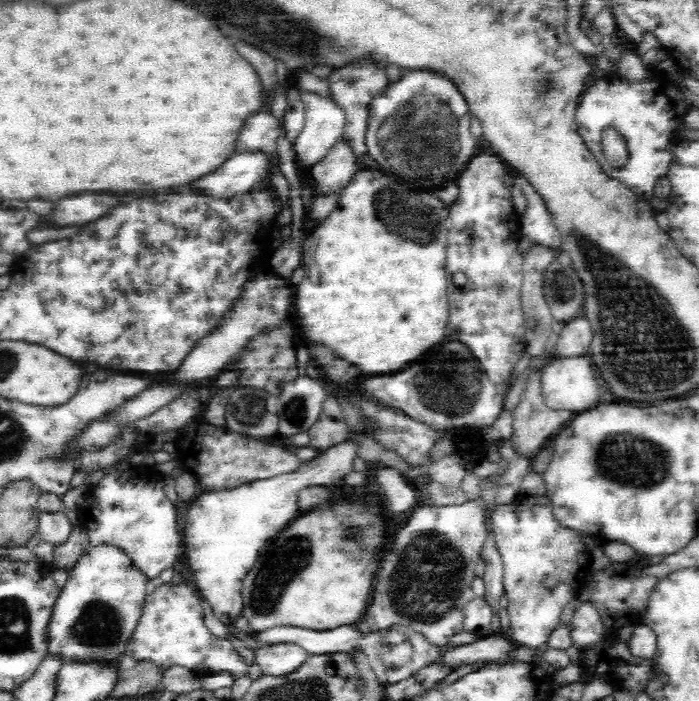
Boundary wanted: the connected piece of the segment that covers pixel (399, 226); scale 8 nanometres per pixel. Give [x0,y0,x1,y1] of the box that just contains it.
[294,170,449,374]

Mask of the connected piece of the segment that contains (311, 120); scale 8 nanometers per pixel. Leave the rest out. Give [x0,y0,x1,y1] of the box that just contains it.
[292,90,345,168]

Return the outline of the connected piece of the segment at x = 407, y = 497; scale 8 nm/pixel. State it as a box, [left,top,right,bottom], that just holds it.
[373,466,419,518]

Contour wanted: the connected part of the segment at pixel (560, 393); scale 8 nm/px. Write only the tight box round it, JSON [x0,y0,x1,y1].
[540,355,600,412]

